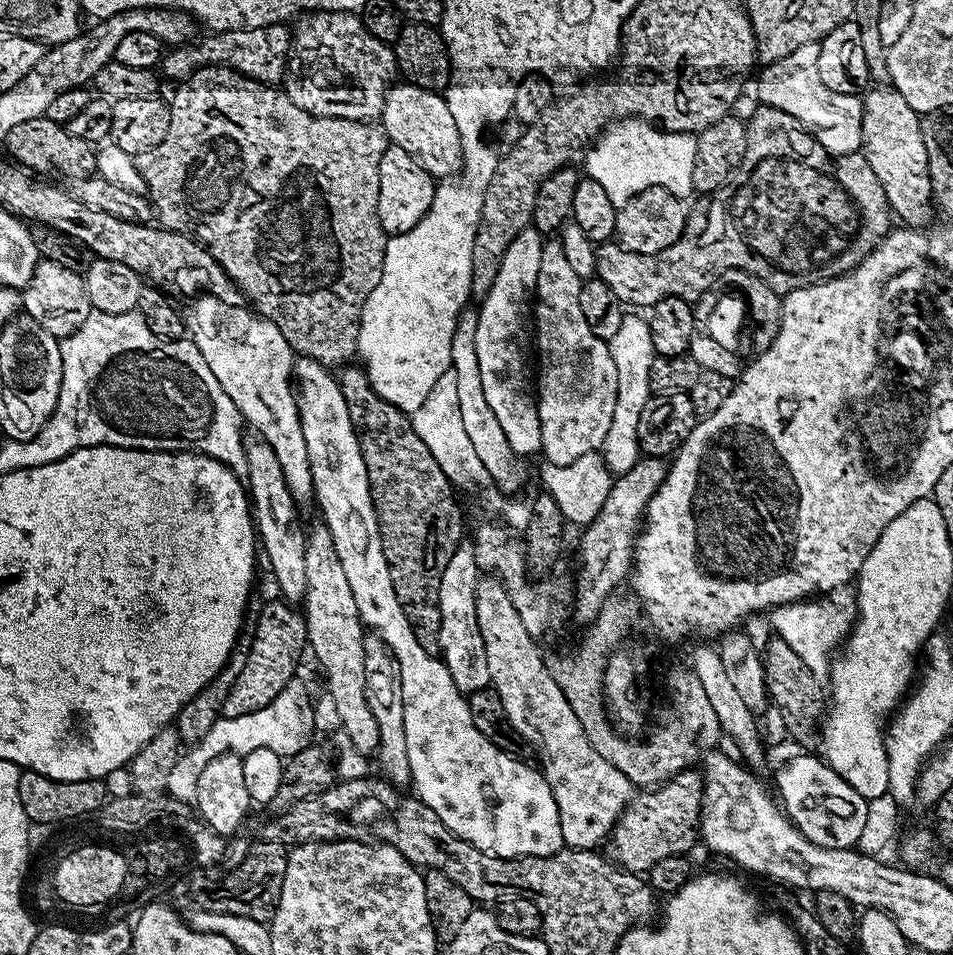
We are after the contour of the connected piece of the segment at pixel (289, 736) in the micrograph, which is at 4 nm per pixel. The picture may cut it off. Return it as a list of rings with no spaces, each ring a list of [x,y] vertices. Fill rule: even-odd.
[[[300,676],[292,677],[290,682],[282,688],[281,694],[269,704],[260,707],[252,714],[244,714],[239,718],[226,719],[221,716],[213,726],[202,734],[197,744],[191,745],[176,760],[176,765],[170,771],[167,795],[173,800],[180,801],[181,805],[188,806],[196,799],[198,790],[198,778],[206,765],[214,758],[223,756],[226,752],[243,754],[254,750],[274,750],[274,754],[281,758],[287,758],[298,754],[303,748],[309,747],[310,739],[315,737],[313,726],[312,697],[310,698],[305,682]]]

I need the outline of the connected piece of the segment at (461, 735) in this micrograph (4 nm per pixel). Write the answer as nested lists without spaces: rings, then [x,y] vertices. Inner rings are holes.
[[[303,359],[296,370],[296,393],[297,404],[299,406],[299,422],[302,426],[302,436],[306,441],[307,458],[310,459],[310,470],[312,480],[312,493],[313,499],[316,500],[321,512],[322,522],[331,532],[331,538],[334,541],[334,546],[338,550],[338,558],[342,562],[342,570],[346,570],[346,579],[350,581],[350,590],[354,590],[354,602],[358,606],[358,614],[361,621],[369,629],[375,630],[381,639],[384,640],[385,645],[392,653],[395,660],[396,671],[401,686],[402,706],[405,708],[405,734],[406,734],[406,749],[408,751],[408,760],[410,761],[411,770],[411,783],[415,787],[417,797],[423,801],[424,804],[430,806],[437,814],[439,820],[451,830],[454,835],[462,838],[466,842],[470,842],[476,849],[495,855],[498,857],[506,857],[512,859],[514,857],[550,857],[555,853],[563,851],[565,847],[564,839],[562,838],[561,818],[558,814],[558,806],[554,800],[553,791],[550,790],[549,783],[546,782],[543,771],[532,765],[508,754],[499,743],[496,743],[491,737],[482,734],[482,730],[478,730],[478,726],[474,726],[474,718],[468,709],[468,702],[465,693],[460,692],[456,688],[454,678],[450,678],[450,670],[444,665],[443,659],[434,658],[433,653],[430,653],[421,646],[418,638],[414,634],[414,630],[410,626],[410,622],[404,613],[402,602],[398,602],[394,586],[390,582],[390,566],[386,562],[386,554],[382,554],[382,538],[380,537],[380,527],[376,521],[376,507],[372,504],[372,495],[370,494],[369,486],[369,472],[366,470],[365,459],[362,458],[360,440],[356,436],[356,429],[353,423],[350,422],[349,408],[346,406],[345,396],[342,394],[339,381],[325,365],[317,363],[316,360]]]

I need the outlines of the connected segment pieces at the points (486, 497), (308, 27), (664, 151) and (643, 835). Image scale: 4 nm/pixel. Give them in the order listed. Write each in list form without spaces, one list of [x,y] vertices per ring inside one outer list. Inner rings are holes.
[[[452,367],[444,371],[434,387],[427,394],[422,406],[411,413],[412,428],[418,438],[425,442],[426,448],[433,454],[438,466],[454,486],[460,486],[470,478],[480,492],[480,502],[488,510],[501,514],[503,525],[511,529],[523,528],[528,524],[528,504],[504,492],[486,470],[485,463],[474,452],[474,444],[467,437],[463,425],[462,410],[459,409],[458,372]]]
[[[313,12],[301,15],[295,24],[292,50],[286,65],[287,75],[296,79],[289,79],[289,84],[286,84],[290,99],[299,108],[315,116],[366,121],[379,117],[384,108],[384,94],[398,76],[393,45],[379,41],[374,34],[368,33],[361,17],[354,12]],[[320,63],[333,64],[356,84],[328,84],[325,88],[307,88],[300,81],[304,76],[304,68]]]
[[[621,118],[607,125],[596,137],[594,146],[587,149],[583,171],[587,179],[598,182],[606,190],[616,209],[647,188],[665,188],[670,194],[688,198],[693,195],[695,153],[696,136],[693,133],[665,132],[647,120]]]
[[[675,778],[661,787],[641,791],[625,807],[610,837],[611,859],[624,871],[647,874],[654,862],[691,853],[691,848],[698,844],[704,790],[699,779],[684,779]]]

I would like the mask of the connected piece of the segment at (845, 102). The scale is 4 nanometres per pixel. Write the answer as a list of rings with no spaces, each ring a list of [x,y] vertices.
[[[819,44],[798,46],[794,54],[786,54],[786,58],[767,65],[756,84],[758,100],[760,104],[774,106],[793,116],[814,133],[817,142],[832,156],[849,156],[852,152],[860,152],[864,143],[864,101],[856,94],[838,94],[822,82],[822,74],[818,74],[819,53]]]

